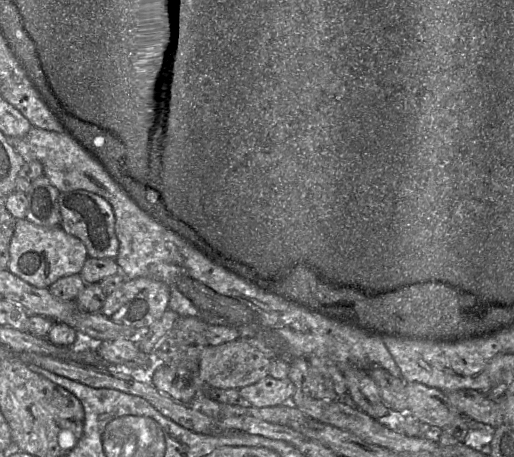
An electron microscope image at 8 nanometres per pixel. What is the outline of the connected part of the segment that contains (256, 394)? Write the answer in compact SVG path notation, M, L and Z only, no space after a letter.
M267 375L255 383L239 388L238 391L252 406L263 407L290 402L295 386L289 377L276 379Z

